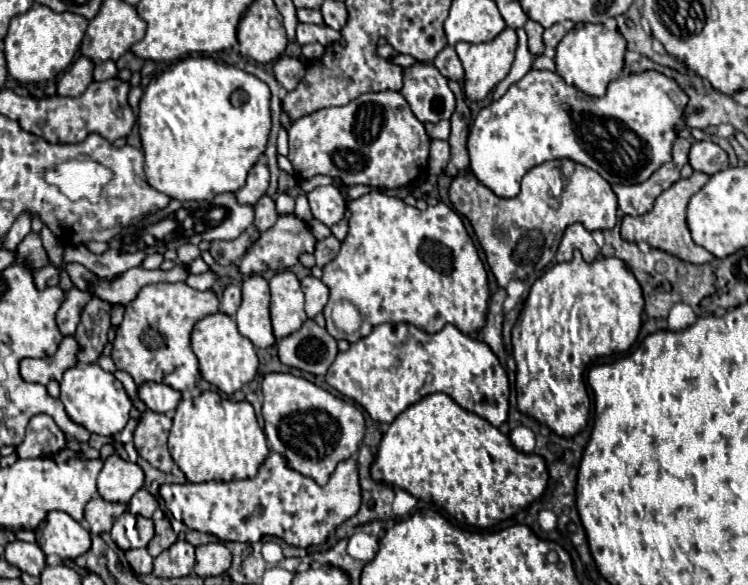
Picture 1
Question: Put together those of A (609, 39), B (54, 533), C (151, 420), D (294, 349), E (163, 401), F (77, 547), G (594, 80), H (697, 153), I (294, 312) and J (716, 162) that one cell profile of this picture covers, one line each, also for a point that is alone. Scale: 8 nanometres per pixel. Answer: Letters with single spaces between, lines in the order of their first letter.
A G
B F
C
D
E
H J
I

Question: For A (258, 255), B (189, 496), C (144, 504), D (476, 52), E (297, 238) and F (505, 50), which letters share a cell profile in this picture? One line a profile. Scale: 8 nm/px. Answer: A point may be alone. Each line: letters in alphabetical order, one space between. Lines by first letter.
A E
B
C
D F

